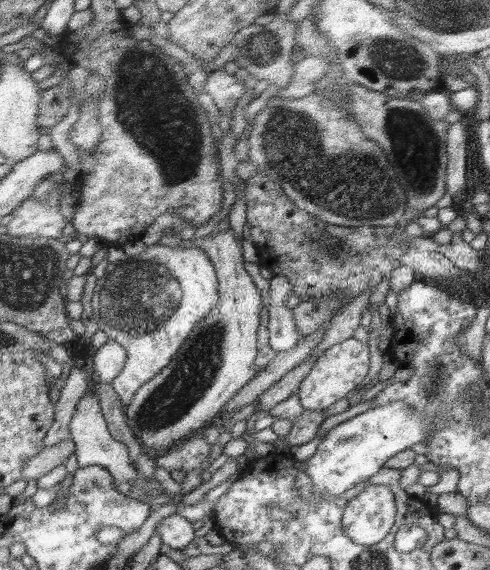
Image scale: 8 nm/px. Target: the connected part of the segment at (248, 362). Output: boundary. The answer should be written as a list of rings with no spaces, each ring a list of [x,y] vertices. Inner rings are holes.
[[[231,225],[224,230],[208,234],[202,239],[193,239],[192,243],[200,247],[214,265],[217,273],[219,298],[217,305],[211,309],[209,315],[203,317],[169,364],[161,369],[149,382],[143,384],[133,396],[131,403],[127,405],[125,412],[126,424],[132,430],[145,447],[145,451],[162,452],[177,445],[181,439],[189,437],[199,430],[205,430],[208,426],[216,423],[225,404],[229,403],[244,388],[247,383],[257,374],[258,367],[255,365],[257,356],[257,328],[259,313],[261,312],[261,293],[253,283],[253,278],[244,268],[243,248],[241,242],[235,236]]]

